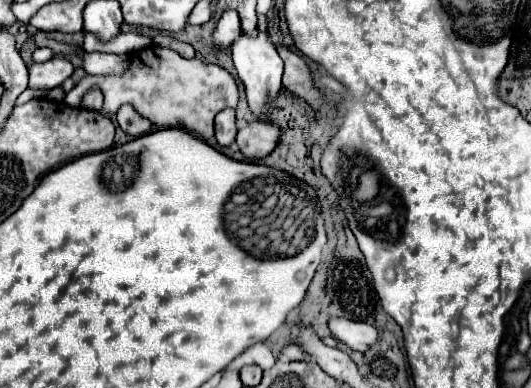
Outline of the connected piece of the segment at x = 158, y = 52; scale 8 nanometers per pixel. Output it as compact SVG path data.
M151 44L139 52L129 54L129 68L119 76L85 76L65 96L69 106L79 106L83 94L91 86L99 86L105 102L103 114L115 114L123 104L131 104L141 116L151 120L159 128L183 128L197 138L213 140L213 118L225 108L237 108L237 84L233 76L217 66L199 58L183 58L171 48Z

